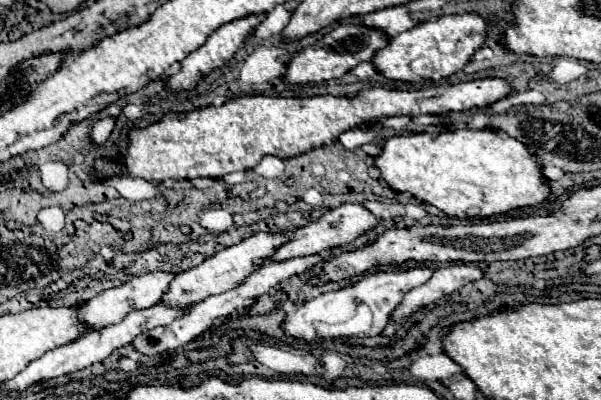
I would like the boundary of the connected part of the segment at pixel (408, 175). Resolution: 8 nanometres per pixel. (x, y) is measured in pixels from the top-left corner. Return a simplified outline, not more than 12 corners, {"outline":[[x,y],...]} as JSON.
{"outline":[[486,129],[390,137],[380,179],[448,217],[538,205],[526,145]]}

